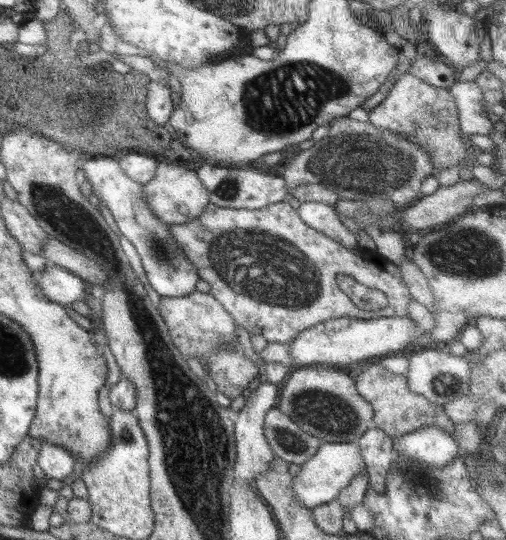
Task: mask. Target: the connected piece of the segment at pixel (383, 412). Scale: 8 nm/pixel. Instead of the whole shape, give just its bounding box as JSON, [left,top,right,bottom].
[354,359,454,437]

